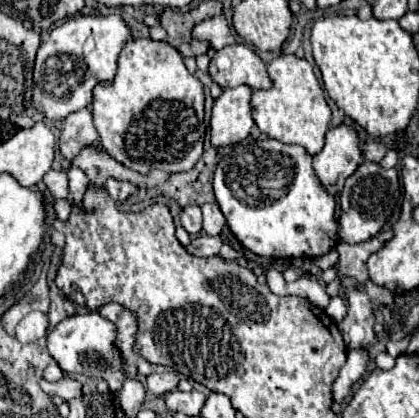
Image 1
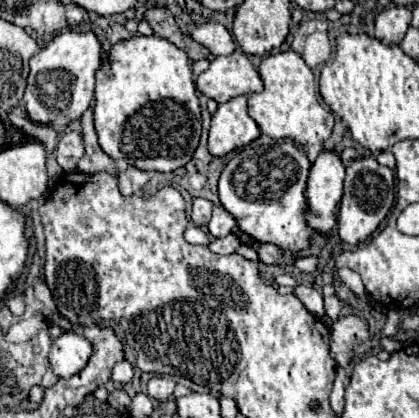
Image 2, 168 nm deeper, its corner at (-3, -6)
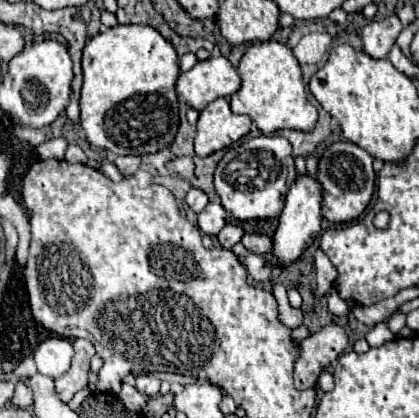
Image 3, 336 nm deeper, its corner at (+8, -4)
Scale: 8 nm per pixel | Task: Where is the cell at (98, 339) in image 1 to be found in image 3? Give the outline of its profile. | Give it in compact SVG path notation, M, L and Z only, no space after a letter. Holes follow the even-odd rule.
M47 338L35 350L37 372L49 378L57 378L69 370L69 362L73 358L73 344L67 338Z

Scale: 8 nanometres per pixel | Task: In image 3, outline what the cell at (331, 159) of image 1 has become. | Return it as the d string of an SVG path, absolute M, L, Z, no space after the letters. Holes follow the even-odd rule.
M299 174L293 186L285 196L285 208L279 216L279 228L273 236L273 254L281 260L283 266L291 264L301 256L301 252L313 244L313 240L321 232L321 202L323 202L323 188L315 176Z

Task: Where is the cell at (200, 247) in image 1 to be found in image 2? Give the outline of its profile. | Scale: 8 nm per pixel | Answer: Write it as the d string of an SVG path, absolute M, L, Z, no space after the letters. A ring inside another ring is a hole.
M234 234L210 242L210 250L216 254L234 254L238 248L240 248L240 240Z

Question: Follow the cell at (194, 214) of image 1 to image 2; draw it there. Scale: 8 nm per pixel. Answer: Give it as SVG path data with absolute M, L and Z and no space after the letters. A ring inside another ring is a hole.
M194 198L194 204L192 204L192 220L198 224L198 226L204 226L208 224L212 216L212 202L210 200L204 200L204 198Z

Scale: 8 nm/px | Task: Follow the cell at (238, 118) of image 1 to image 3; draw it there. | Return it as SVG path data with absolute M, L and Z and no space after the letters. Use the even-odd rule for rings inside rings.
M225 98L211 102L199 116L197 136L195 136L195 154L209 156L231 142L237 142L241 136L249 134L251 120L249 116L233 114Z

